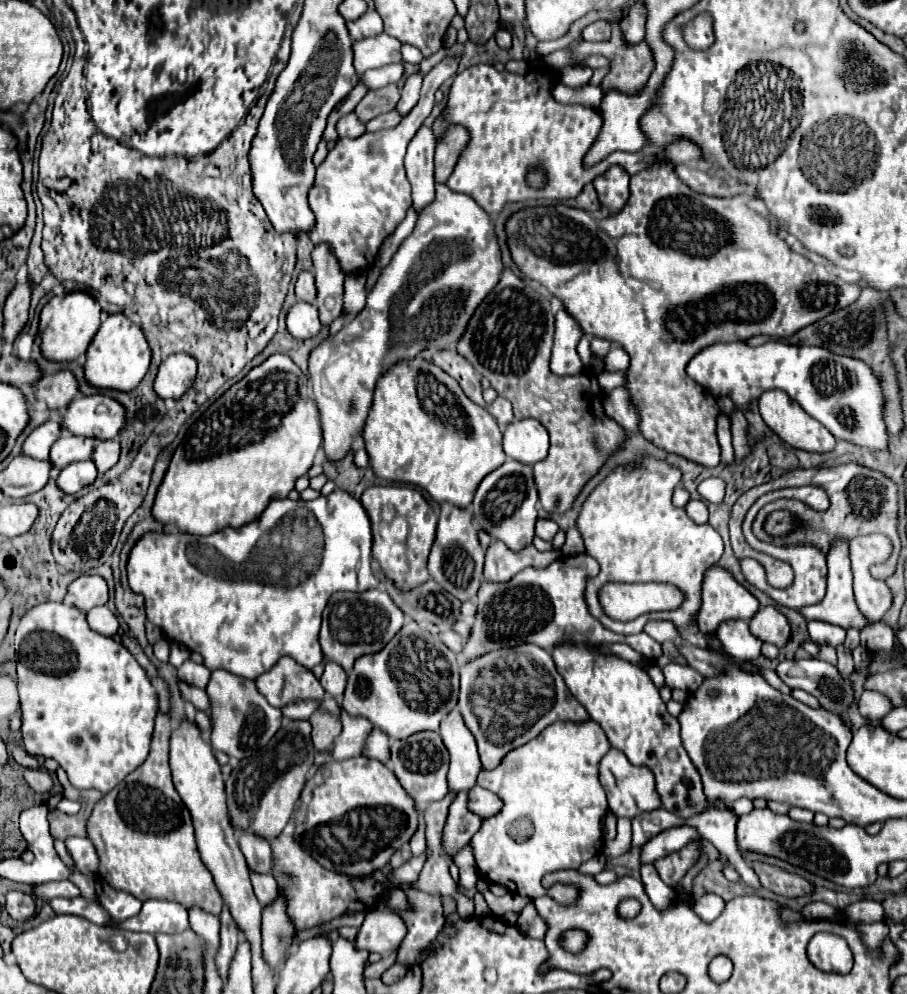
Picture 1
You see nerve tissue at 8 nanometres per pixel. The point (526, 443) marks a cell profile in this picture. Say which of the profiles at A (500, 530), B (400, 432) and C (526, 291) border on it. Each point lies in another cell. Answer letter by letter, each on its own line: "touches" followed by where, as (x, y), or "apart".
A: touches (520, 462)
B: touches (502, 445)
C: touches (545, 429)

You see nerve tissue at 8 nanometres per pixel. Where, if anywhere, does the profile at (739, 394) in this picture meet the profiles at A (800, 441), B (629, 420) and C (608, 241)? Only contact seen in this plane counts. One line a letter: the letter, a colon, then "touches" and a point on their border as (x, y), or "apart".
A: touches (802, 408)
B: apart
C: touches (700, 351)

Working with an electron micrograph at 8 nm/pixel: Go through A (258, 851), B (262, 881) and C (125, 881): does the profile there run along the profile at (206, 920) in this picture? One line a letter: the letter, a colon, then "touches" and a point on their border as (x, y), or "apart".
A: apart
B: apart
C: touches (203, 909)

